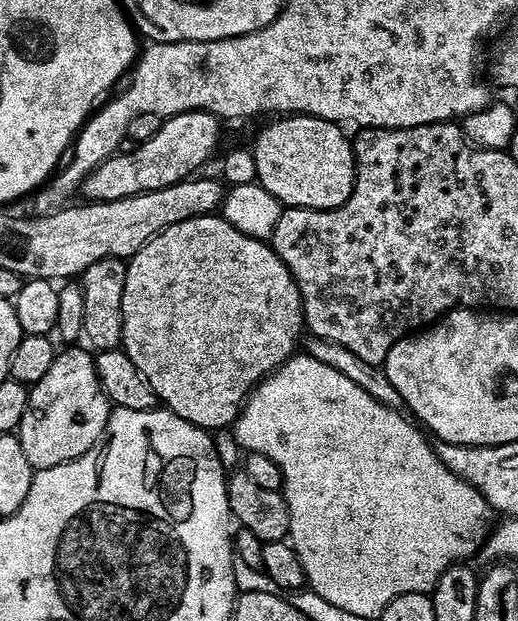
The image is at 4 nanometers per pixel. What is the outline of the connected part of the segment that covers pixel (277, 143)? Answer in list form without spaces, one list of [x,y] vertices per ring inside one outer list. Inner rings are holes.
[[[291,113],[286,117],[279,117],[276,123],[271,123],[268,127],[263,127],[259,131],[259,136],[255,139],[253,150],[255,160],[257,161],[257,181],[269,193],[273,193],[273,197],[279,199],[283,207],[312,207],[314,211],[328,211],[334,207],[339,207],[351,195],[351,190],[355,184],[355,153],[353,143],[350,138],[343,136],[344,128],[338,123],[330,123],[324,119],[318,119],[312,115],[304,115],[302,113]]]

